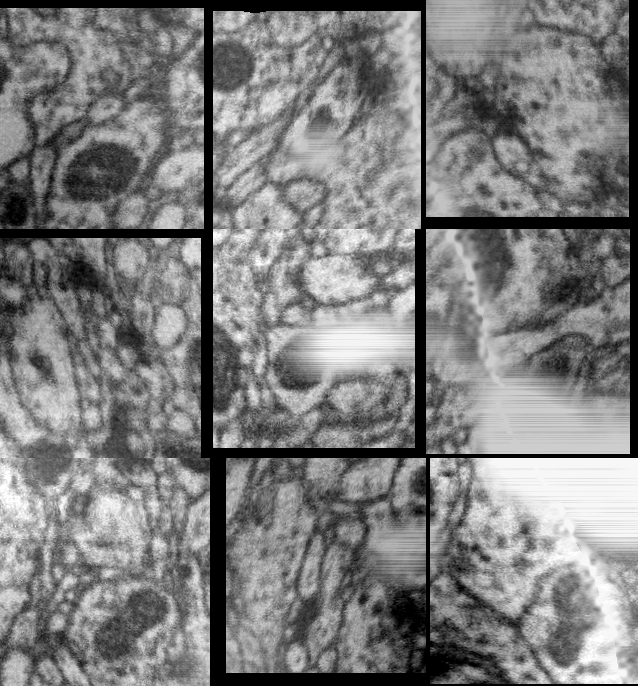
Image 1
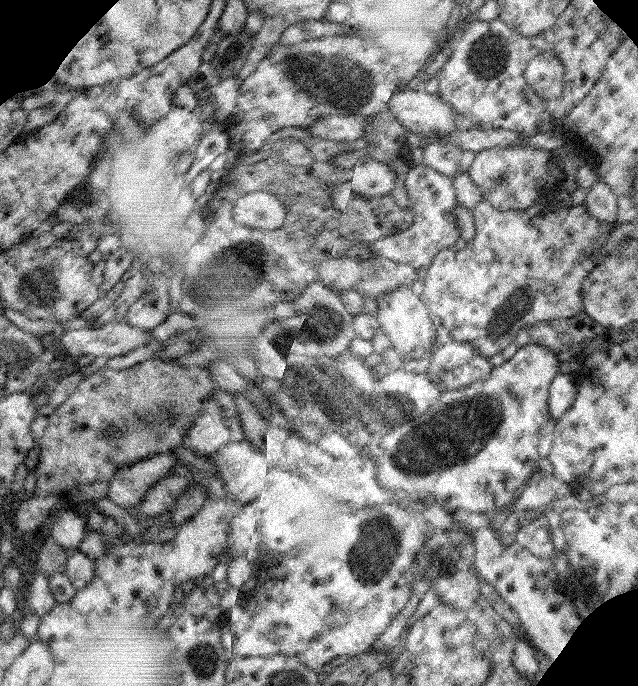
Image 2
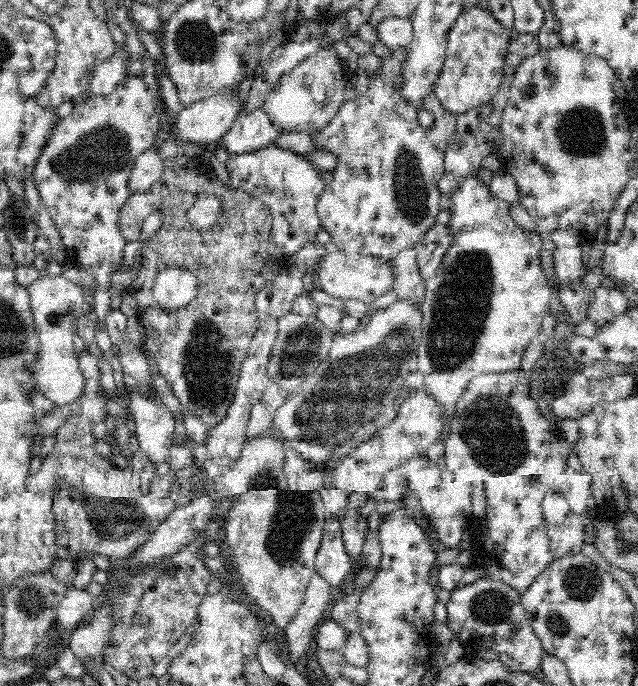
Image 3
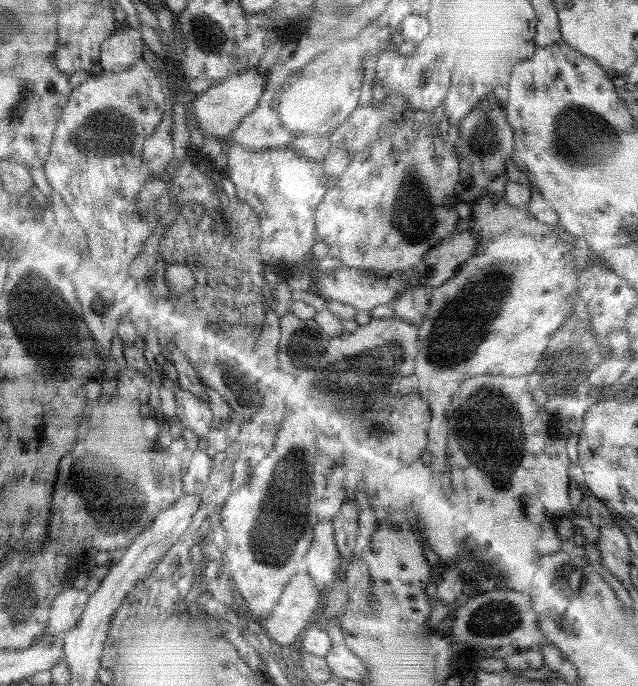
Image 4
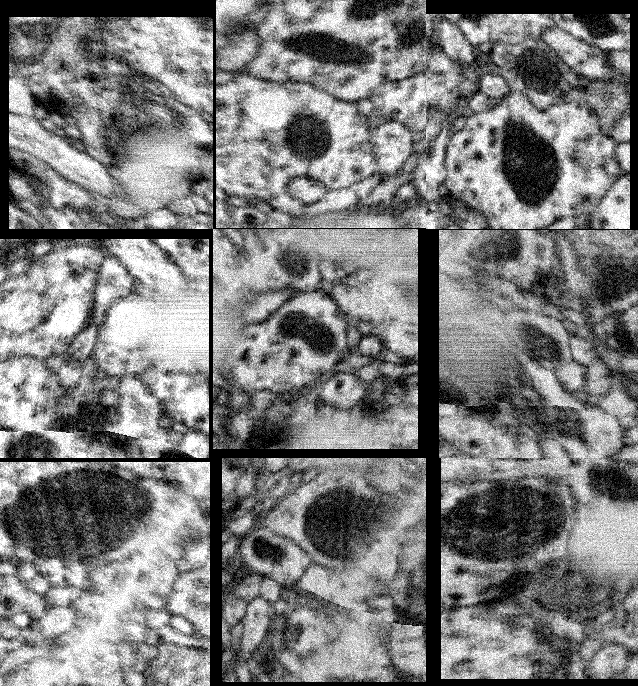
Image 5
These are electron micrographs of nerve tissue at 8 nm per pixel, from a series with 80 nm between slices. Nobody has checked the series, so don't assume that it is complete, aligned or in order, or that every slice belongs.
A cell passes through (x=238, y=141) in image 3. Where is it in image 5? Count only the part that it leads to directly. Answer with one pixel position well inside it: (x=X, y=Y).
(x=113, y=282)

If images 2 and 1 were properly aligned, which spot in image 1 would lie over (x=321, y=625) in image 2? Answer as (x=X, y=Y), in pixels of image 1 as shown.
(x=544, y=528)

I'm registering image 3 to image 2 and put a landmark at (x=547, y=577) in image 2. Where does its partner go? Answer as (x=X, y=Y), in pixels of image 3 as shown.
(x=637, y=316)

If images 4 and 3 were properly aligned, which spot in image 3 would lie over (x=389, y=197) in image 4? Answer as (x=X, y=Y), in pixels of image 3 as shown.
(x=388, y=185)

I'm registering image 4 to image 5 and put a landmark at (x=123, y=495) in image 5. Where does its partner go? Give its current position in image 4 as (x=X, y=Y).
(x=28, y=287)

